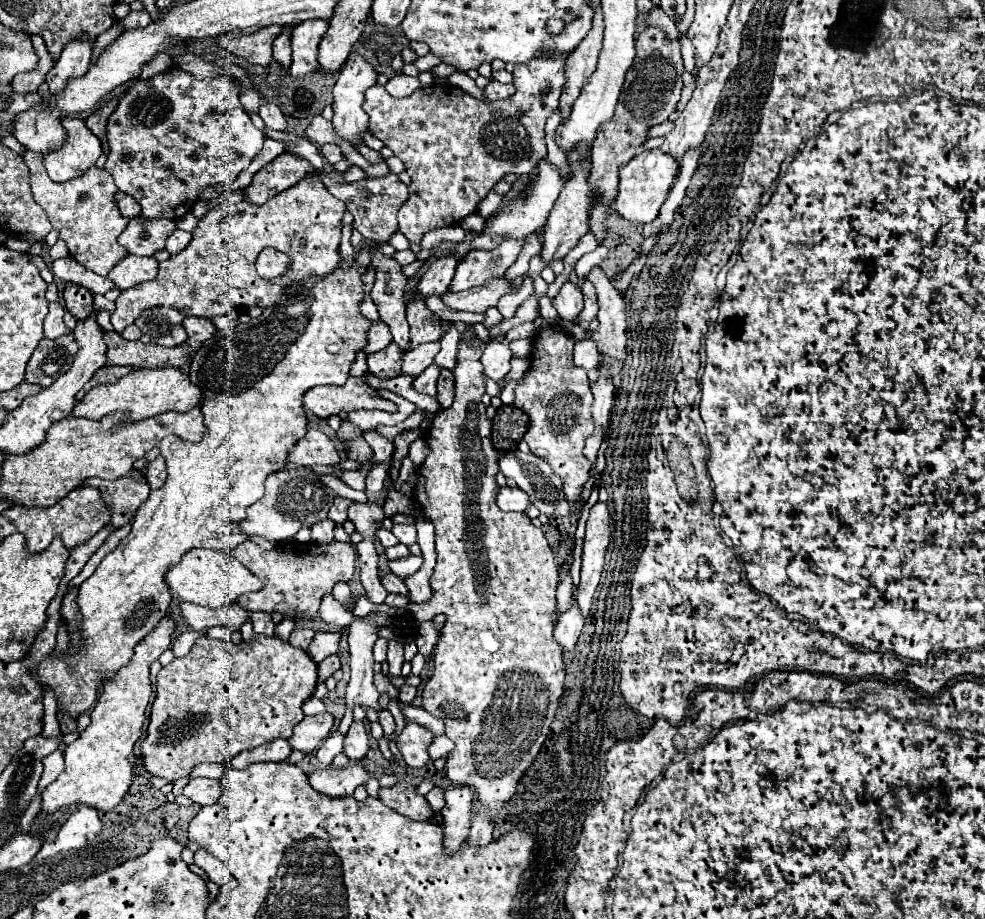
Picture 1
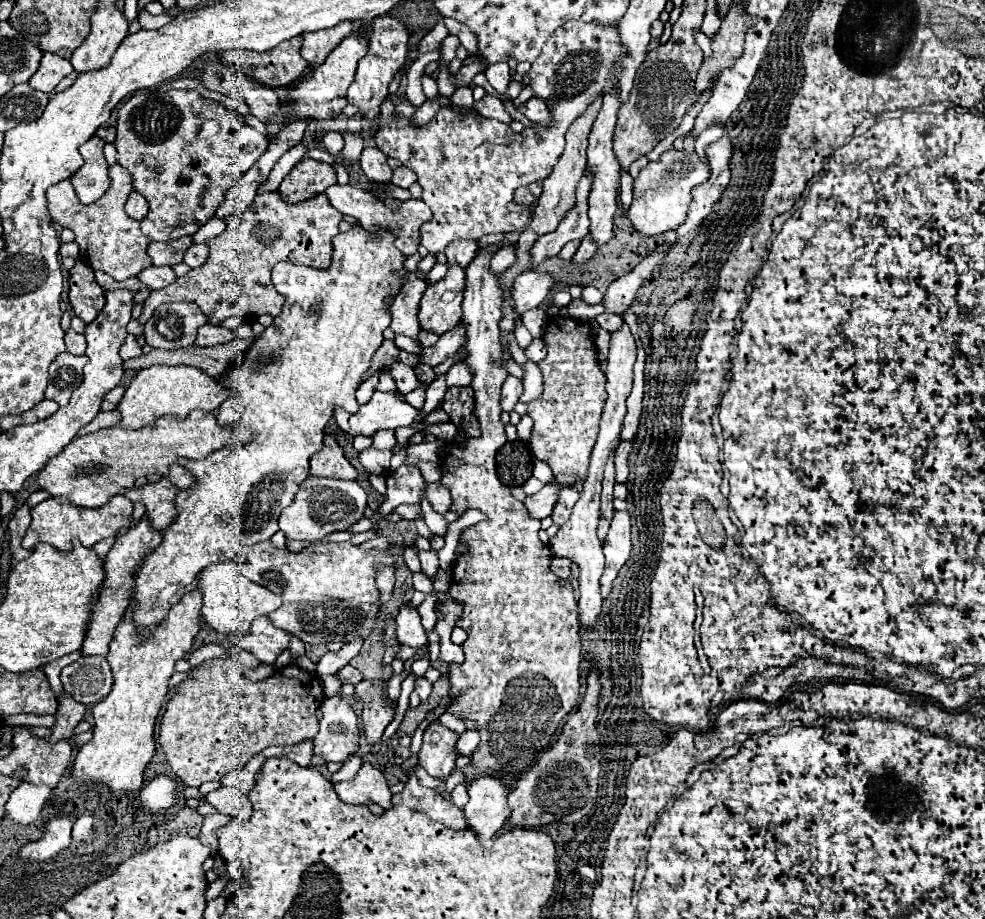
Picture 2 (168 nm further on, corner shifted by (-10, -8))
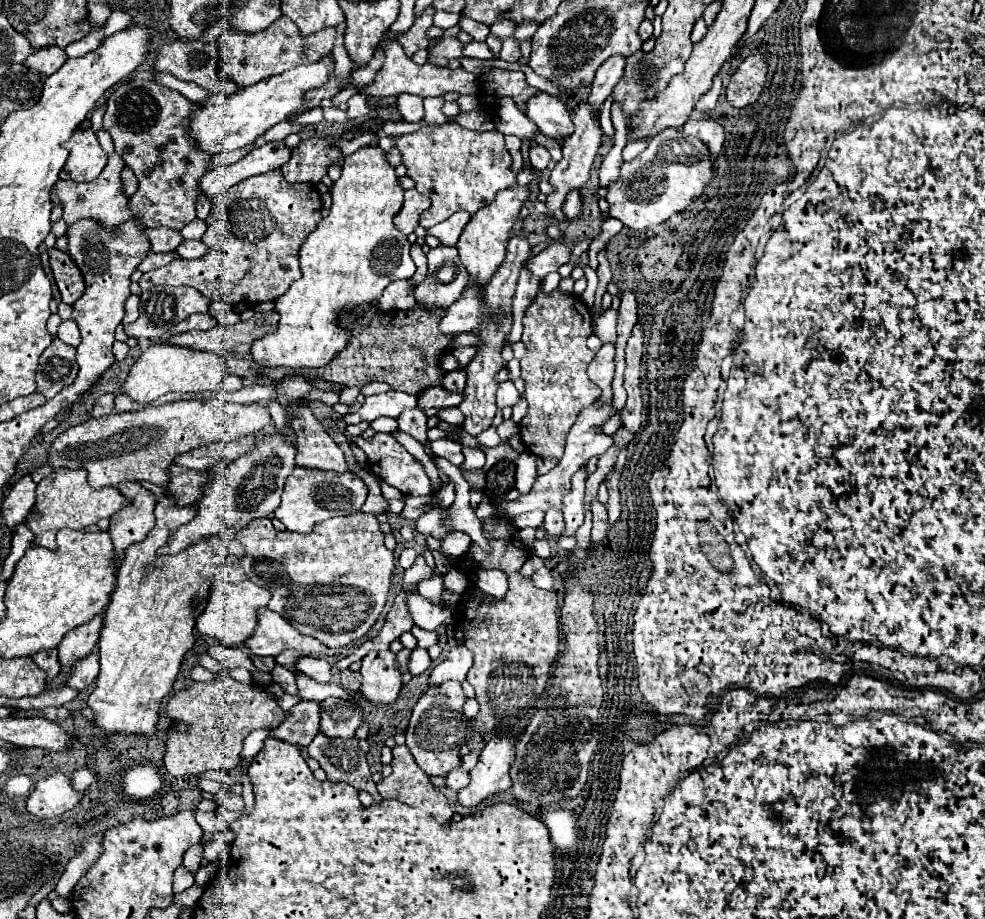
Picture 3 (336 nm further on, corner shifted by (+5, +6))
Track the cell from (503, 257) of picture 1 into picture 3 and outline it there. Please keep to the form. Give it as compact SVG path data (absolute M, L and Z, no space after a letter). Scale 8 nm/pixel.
M582 104L582 106L574 112L574 134L562 142L562 154L564 154L564 158L562 158L562 160L554 166L554 170L550 172L550 184L556 186L556 192L548 194L548 202L546 202L546 206L548 206L550 212L554 212L556 208L562 208L566 194L568 194L572 188L584 186L584 182L590 178L590 170L592 170L592 164L594 164L596 152L598 152L598 148L600 148L602 136L604 136L604 132L602 132L602 128L600 128L600 112L596 114L596 118L592 118L592 106Z

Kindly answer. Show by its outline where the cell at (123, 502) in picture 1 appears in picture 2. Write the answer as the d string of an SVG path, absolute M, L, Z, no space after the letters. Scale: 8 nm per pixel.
M161 478L159 482L153 482L153 484L147 482L141 488L137 488L137 486L127 488L121 494L125 498L129 498L133 504L141 502L145 506L145 516L147 516L151 528L165 530L167 524L171 524L175 518L173 500L175 500L177 492L179 490L167 478Z

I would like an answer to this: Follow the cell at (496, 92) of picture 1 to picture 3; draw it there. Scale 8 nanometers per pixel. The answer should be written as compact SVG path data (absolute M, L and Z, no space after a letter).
M546 92L534 96L526 104L526 114L540 128L542 134L560 140L572 134L572 112L566 104Z

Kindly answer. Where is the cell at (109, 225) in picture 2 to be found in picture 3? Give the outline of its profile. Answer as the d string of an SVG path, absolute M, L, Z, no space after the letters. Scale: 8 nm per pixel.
M104 128L98 130L96 136L98 136L100 146L108 154L108 164L102 170L102 174L96 180L86 182L86 184L84 182L82 184L80 182L72 182L72 180L60 180L54 186L54 190L56 190L58 200L64 206L64 216L62 218L64 218L66 224L74 224L80 218L94 218L94 220L102 222L104 228L114 228L114 226L118 226L118 224L122 224L122 222L132 218L132 212L128 208L128 196L122 192L122 182L120 182L120 172L124 168L124 160L116 154L112 138L110 138L110 134Z

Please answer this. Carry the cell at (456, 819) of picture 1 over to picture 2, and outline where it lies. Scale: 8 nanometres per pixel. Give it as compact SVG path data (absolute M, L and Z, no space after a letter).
M479 776L469 786L469 802L463 808L465 820L479 840L493 838L507 822L507 786L495 776Z

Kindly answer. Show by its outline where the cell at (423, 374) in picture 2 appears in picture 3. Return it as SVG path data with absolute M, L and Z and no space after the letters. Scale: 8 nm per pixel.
M464 370L448 372L448 374L444 374L444 378L442 378L442 388L450 390L450 392L464 392L464 382L466 382Z

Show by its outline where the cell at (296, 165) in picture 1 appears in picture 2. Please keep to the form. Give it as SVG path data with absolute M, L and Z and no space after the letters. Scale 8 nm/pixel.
M303 158L283 178L277 192L283 202L295 204L295 202L303 202L319 192L325 192L335 182L337 182L337 178L335 178L335 170L331 164Z

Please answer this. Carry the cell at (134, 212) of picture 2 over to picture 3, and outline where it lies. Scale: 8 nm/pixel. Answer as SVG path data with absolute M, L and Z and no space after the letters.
M130 168L122 170L122 184L124 184L124 194L126 196L132 196L134 190L138 190L138 180L136 180L136 176Z

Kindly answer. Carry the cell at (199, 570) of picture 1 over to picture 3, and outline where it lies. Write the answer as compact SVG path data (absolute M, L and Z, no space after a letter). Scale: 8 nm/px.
M246 580L240 584L228 584L228 582L216 582L212 586L212 594L208 598L208 606L202 612L202 616L196 620L196 628L204 636L212 636L220 640L222 646L240 646L244 644L250 634L254 634L256 628L256 610L264 608L270 600L270 592L266 588L256 586L254 582Z

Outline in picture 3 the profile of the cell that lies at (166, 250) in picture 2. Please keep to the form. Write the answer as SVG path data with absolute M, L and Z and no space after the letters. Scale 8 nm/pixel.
M148 228L146 236L150 238L152 252L174 252L184 240L180 232L172 228Z

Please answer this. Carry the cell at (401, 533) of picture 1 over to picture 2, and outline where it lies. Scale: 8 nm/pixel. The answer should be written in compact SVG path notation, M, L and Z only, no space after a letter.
M431 548L431 550L419 550L419 560L421 560L421 570L427 574L427 576L433 576L439 568L439 562L437 562L437 552Z

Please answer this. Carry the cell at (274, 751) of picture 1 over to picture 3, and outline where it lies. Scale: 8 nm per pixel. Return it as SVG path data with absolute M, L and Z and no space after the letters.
M300 700L290 708L288 718L272 730L270 736L290 744L308 746L320 730L320 702Z

